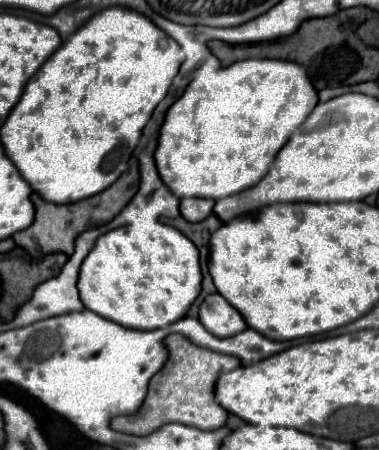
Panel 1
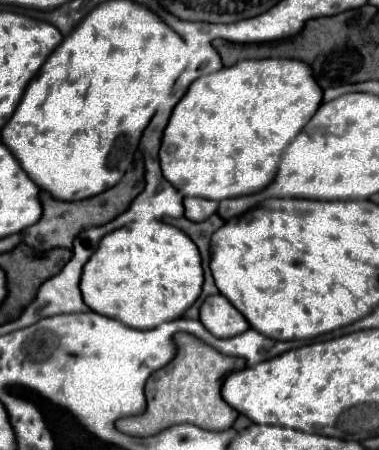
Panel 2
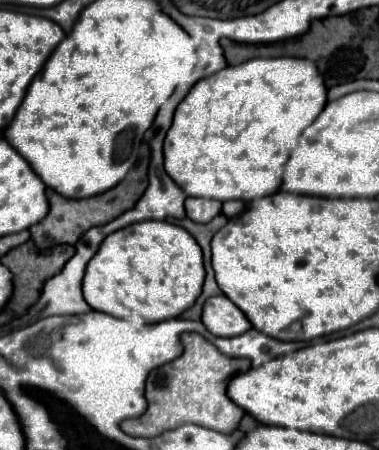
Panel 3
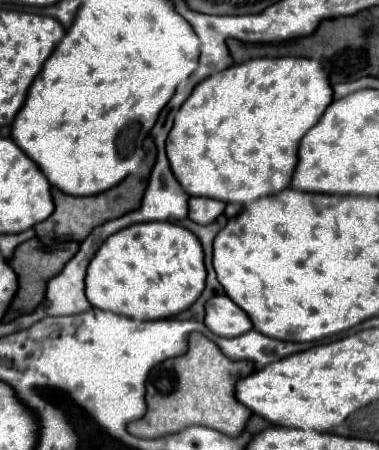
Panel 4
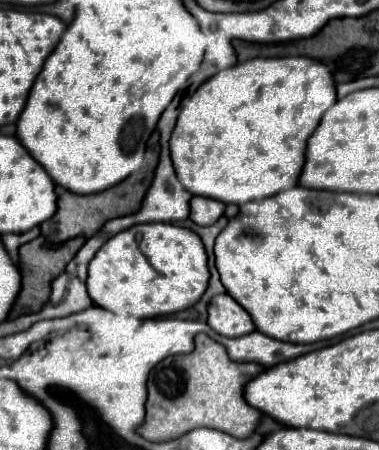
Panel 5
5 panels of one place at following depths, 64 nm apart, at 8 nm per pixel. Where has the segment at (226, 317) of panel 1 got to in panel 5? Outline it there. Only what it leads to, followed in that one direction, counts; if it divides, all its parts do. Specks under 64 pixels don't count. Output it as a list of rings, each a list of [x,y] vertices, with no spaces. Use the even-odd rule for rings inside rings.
[[[218,294],[210,300],[208,324],[222,336],[244,336],[256,330],[250,314],[230,294]]]

